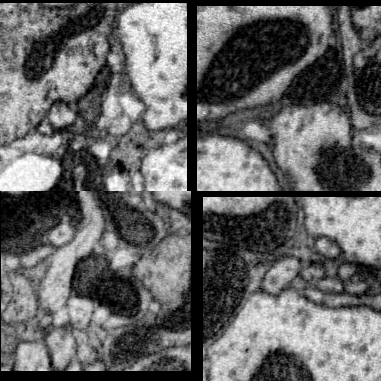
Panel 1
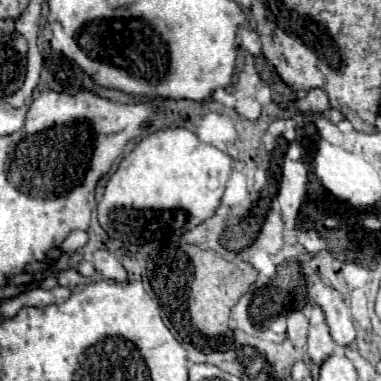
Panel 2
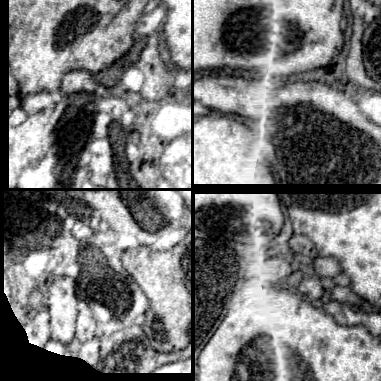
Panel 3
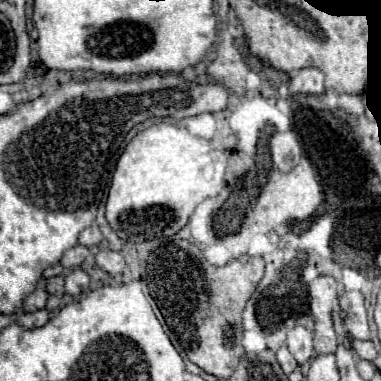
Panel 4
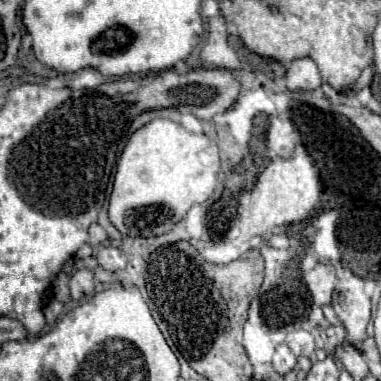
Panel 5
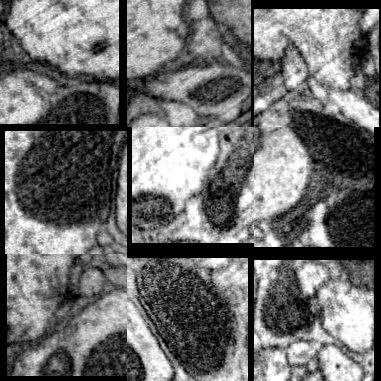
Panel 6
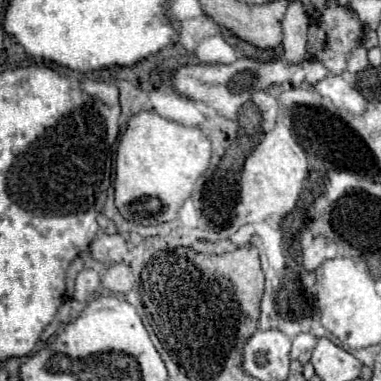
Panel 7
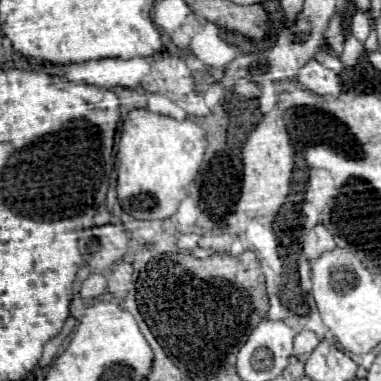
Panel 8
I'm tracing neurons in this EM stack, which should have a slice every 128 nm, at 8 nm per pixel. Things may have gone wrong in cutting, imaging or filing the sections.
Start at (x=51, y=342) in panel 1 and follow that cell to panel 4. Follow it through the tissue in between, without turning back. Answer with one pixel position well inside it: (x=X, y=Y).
(x=323, y=292)

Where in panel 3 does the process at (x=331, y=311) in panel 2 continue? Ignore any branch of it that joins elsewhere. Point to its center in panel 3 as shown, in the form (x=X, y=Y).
(x=35, y=332)

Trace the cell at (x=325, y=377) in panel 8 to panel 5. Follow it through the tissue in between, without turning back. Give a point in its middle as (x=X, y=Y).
(x=350, y=357)

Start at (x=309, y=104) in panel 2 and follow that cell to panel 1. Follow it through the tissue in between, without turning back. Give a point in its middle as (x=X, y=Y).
(x=61, y=117)

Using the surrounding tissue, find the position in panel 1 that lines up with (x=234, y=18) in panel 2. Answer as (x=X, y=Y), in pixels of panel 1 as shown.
(x=142, y=21)

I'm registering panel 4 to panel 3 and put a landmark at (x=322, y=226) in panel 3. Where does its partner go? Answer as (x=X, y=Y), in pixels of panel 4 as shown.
(x=62, y=219)

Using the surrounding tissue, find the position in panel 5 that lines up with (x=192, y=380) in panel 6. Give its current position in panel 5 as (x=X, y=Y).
(x=194, y=376)

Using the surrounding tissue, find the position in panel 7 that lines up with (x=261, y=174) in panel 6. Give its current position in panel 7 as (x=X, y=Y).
(x=268, y=178)

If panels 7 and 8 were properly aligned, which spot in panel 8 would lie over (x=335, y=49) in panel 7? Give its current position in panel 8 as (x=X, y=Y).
(x=334, y=47)

